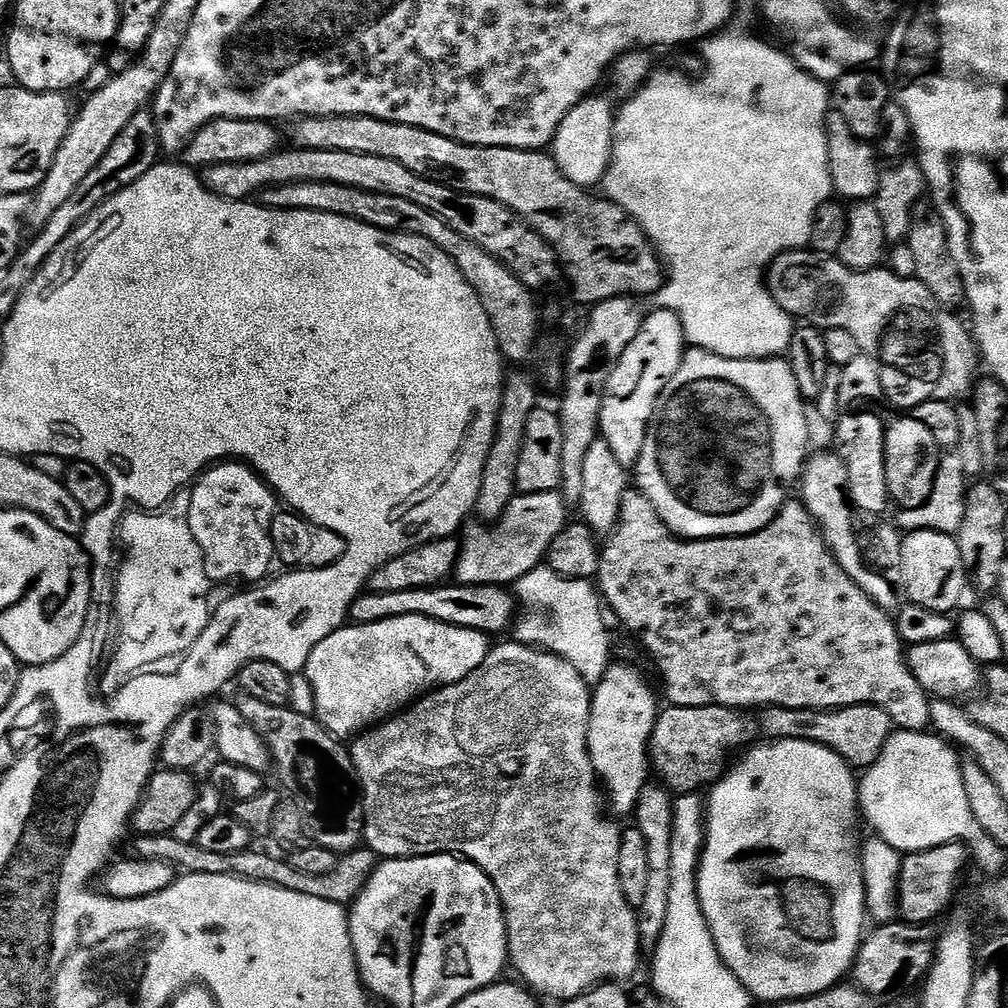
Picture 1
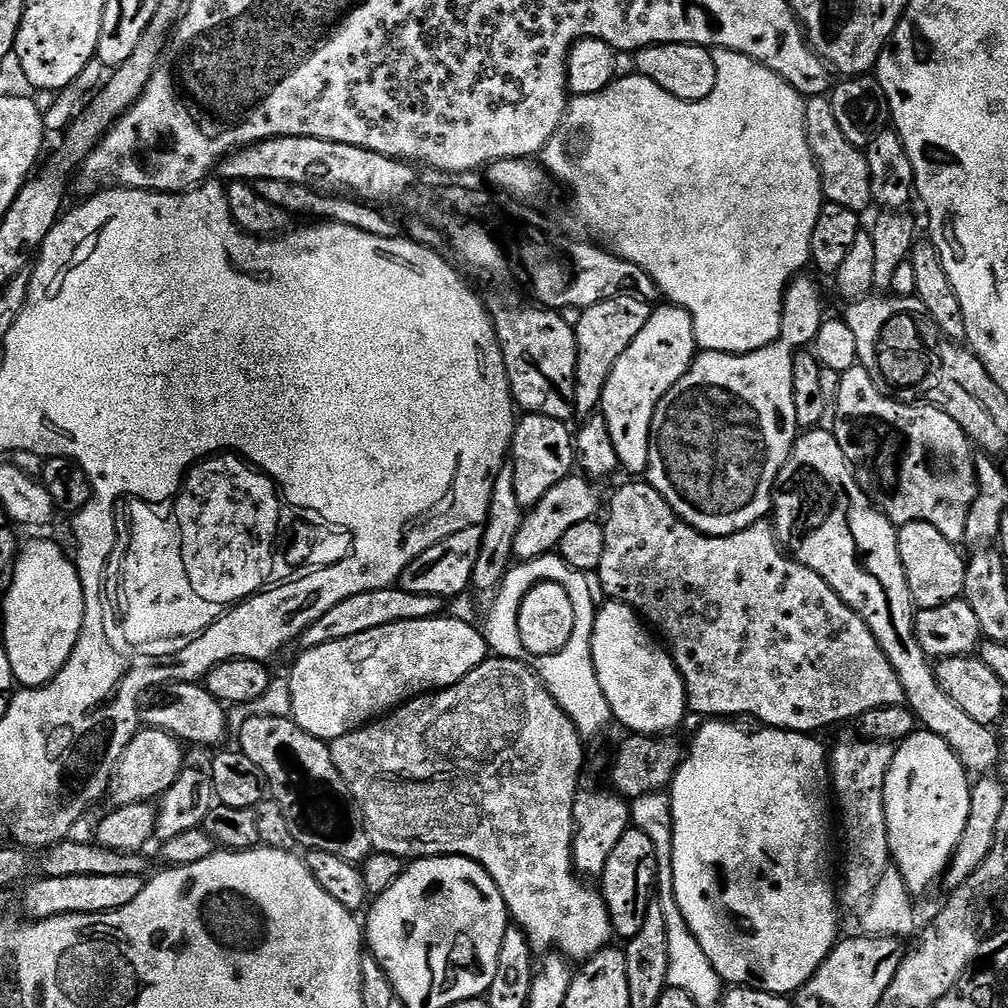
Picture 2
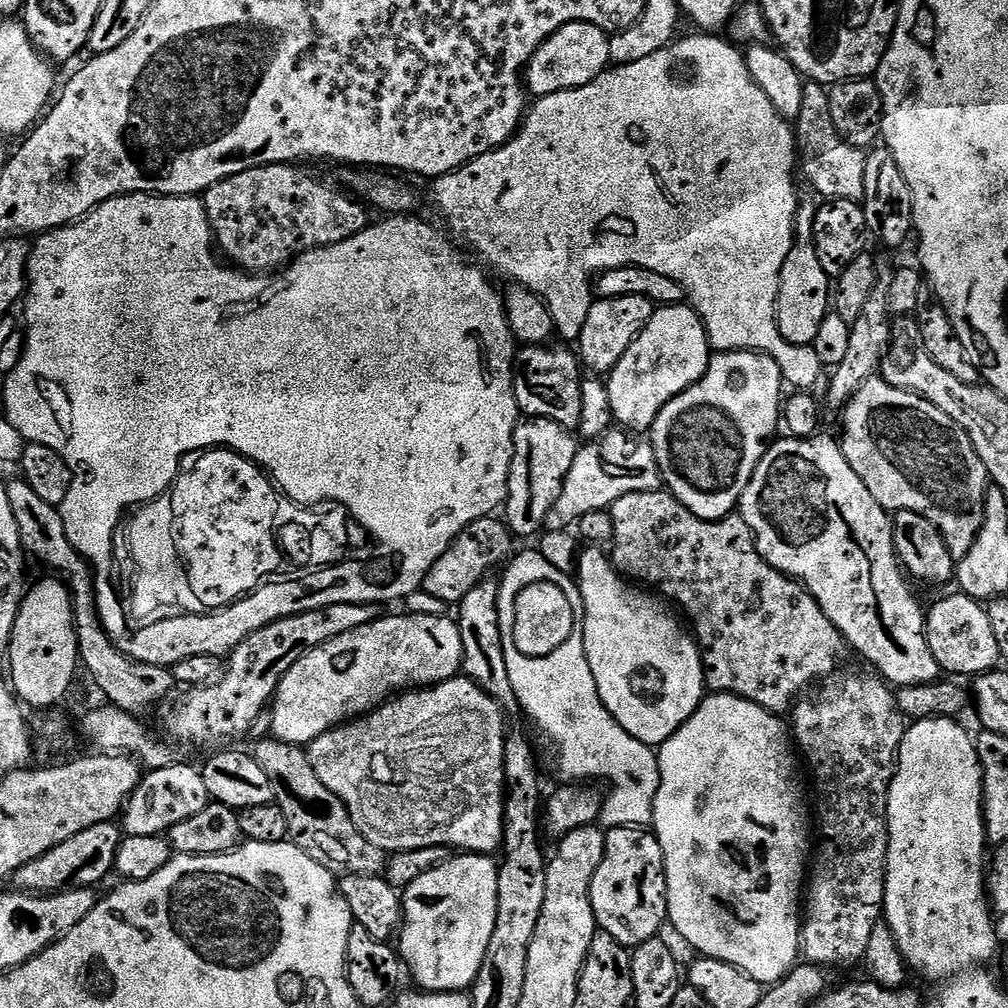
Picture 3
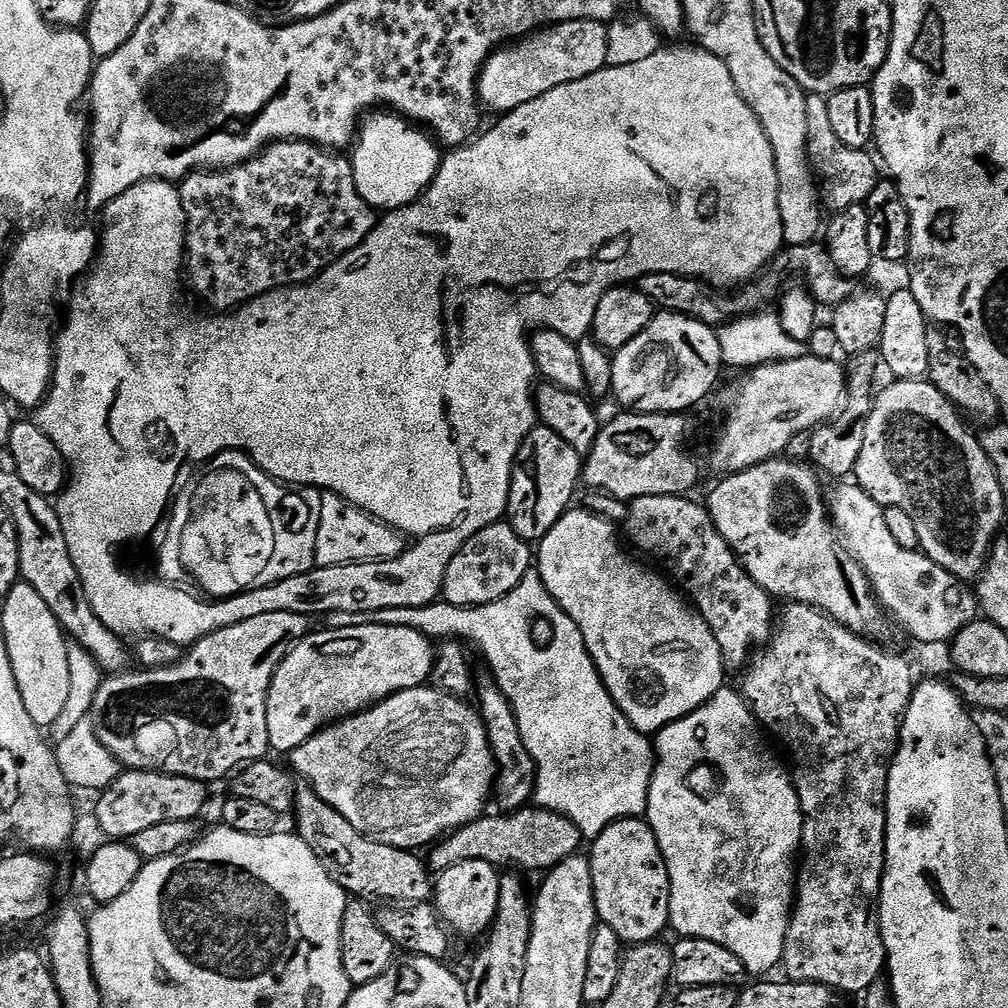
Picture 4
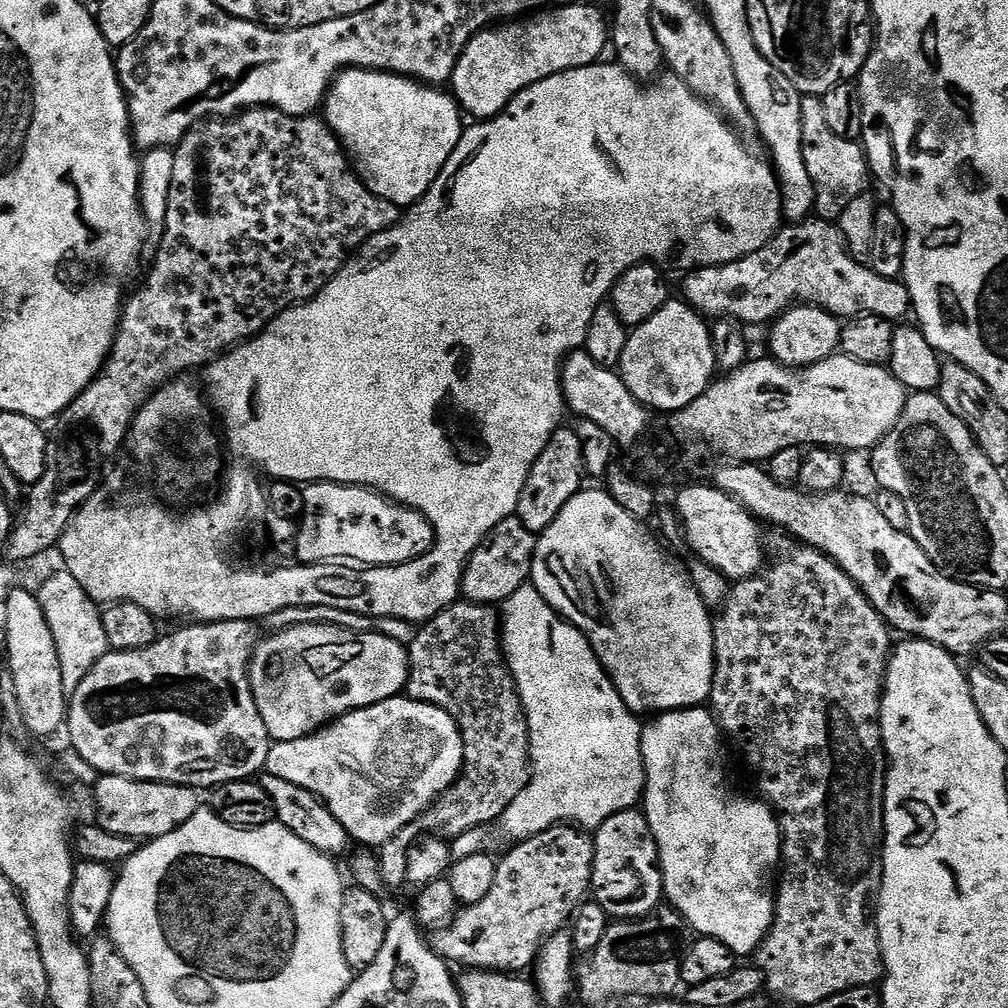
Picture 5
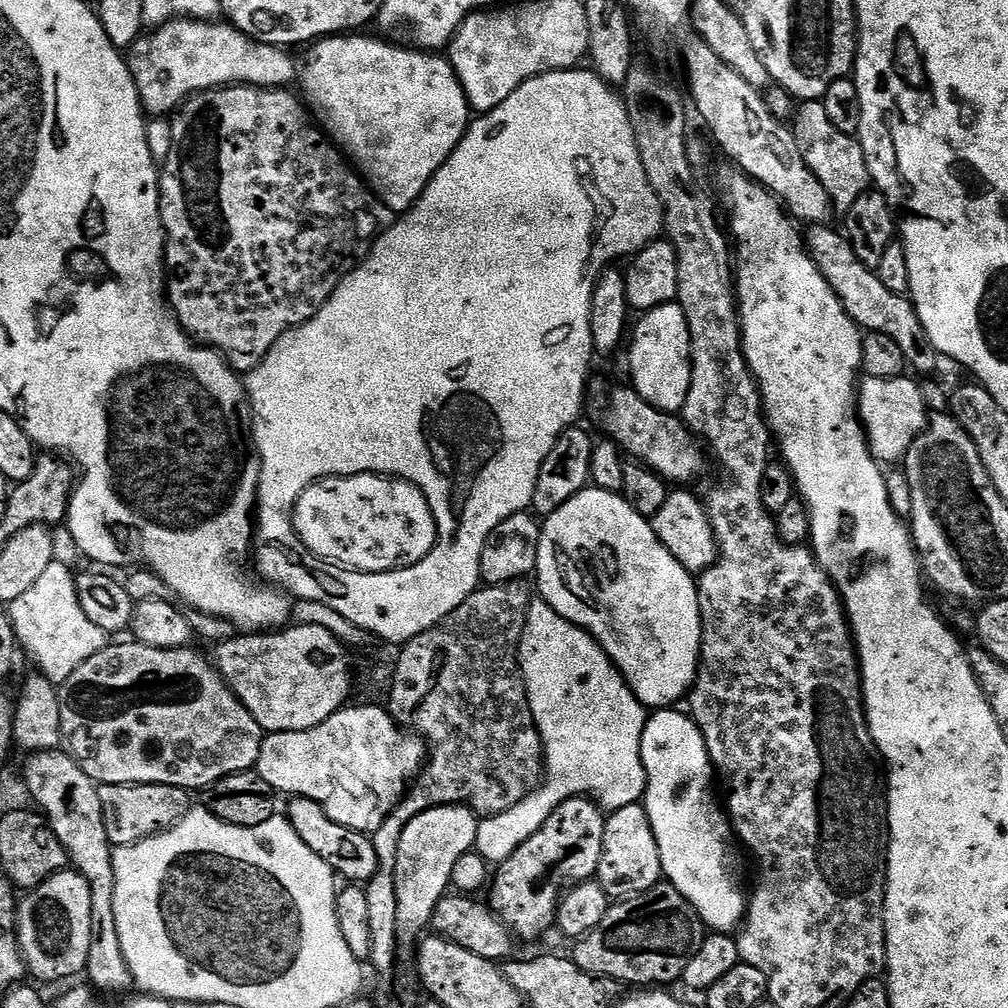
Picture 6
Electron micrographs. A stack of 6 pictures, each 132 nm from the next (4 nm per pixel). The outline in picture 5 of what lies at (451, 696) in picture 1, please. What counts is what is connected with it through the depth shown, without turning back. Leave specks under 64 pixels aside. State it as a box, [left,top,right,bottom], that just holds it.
[266,694,464,846]

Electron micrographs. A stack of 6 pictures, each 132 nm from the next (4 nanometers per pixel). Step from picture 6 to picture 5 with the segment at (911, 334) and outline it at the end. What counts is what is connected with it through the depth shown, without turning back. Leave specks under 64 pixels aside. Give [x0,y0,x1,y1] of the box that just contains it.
[680,218,912,326]

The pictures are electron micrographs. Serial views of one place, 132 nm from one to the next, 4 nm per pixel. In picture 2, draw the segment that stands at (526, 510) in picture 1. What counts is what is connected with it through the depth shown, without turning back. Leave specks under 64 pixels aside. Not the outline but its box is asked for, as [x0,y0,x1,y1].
[514,474,600,561]

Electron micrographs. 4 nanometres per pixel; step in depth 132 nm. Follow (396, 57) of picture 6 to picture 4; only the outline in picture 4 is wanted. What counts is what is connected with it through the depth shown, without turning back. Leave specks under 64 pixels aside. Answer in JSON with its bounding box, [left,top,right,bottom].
[350,110,442,210]

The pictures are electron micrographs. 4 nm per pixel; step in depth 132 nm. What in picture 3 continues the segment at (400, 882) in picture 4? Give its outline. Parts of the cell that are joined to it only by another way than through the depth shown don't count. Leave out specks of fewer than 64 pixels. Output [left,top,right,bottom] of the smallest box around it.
[254,738,385,876]

